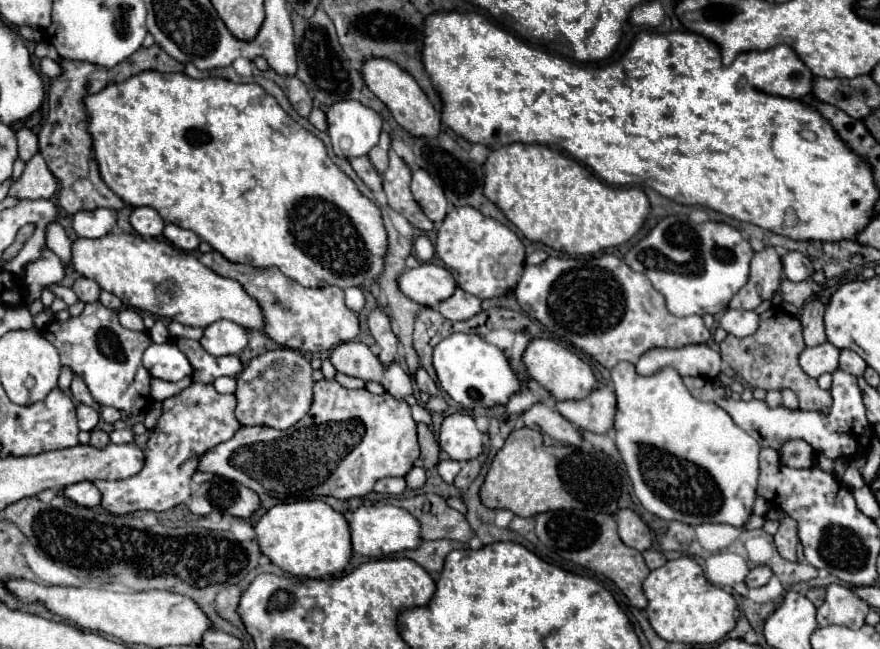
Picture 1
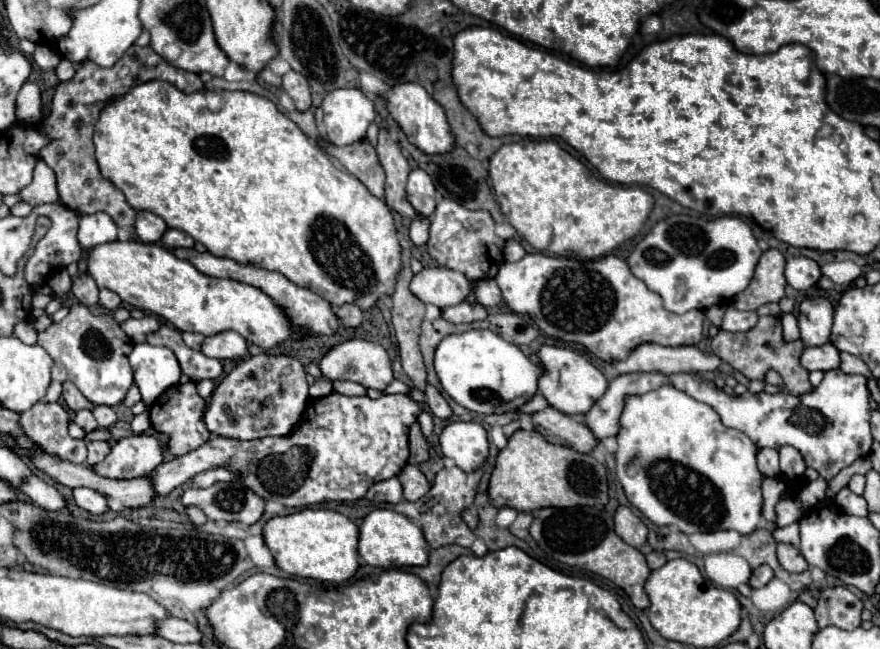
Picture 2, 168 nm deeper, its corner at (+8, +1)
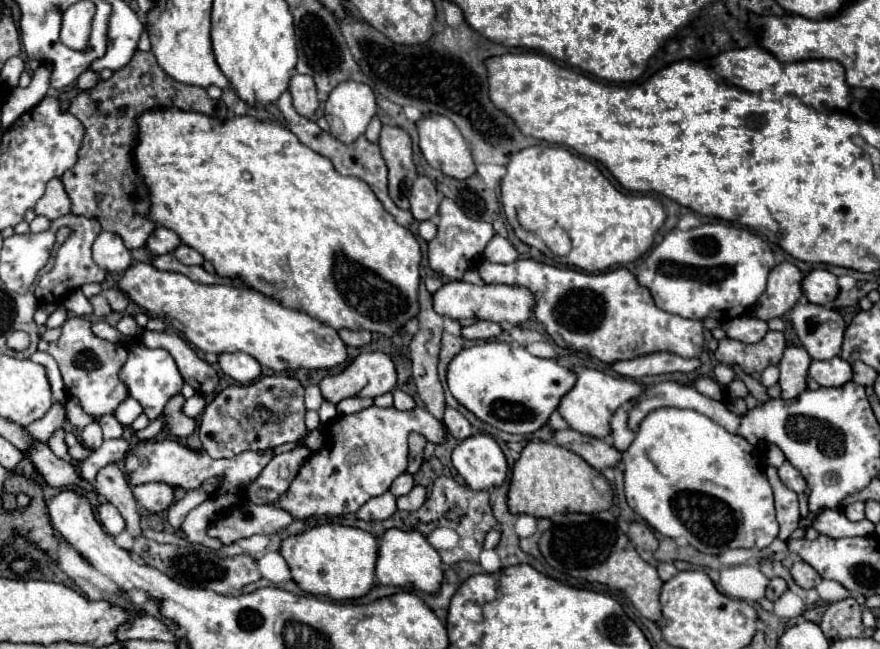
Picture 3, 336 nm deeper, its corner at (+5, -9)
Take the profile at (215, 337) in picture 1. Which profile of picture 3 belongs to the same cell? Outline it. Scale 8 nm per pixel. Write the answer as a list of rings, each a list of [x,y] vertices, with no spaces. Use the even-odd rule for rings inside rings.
[[[245,352],[221,354],[219,356],[219,366],[227,376],[237,380],[239,384],[255,382],[261,376],[261,364],[253,356],[245,354]]]

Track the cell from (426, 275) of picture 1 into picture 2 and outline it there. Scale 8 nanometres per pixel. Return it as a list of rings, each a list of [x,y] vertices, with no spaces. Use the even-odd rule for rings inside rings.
[[[422,268],[410,282],[410,292],[424,304],[438,308],[460,304],[468,296],[468,280],[450,268]]]

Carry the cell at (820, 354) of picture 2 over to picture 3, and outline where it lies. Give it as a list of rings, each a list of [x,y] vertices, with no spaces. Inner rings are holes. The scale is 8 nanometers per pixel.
[[[831,358],[825,362],[811,362],[809,376],[819,382],[819,386],[843,386],[853,380],[851,364],[843,358]]]

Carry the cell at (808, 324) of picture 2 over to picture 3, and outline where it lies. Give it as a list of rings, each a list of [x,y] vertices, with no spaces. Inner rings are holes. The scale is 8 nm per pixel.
[[[795,304],[781,318],[789,320],[801,346],[811,354],[813,360],[829,360],[841,354],[845,320],[837,310],[819,304]]]

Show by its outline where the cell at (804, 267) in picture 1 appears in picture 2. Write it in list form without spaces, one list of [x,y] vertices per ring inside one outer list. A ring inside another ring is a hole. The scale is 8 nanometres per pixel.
[[[796,256],[796,258],[790,258],[786,262],[786,282],[794,288],[794,290],[806,290],[810,286],[814,286],[818,282],[818,278],[822,276],[820,272],[820,266],[810,260],[810,258],[804,258],[804,256]]]

